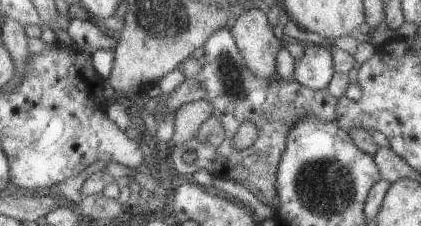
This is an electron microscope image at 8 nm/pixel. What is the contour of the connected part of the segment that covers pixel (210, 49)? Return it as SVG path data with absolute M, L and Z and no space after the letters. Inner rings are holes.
M222 27L210 35L205 46L205 54L199 59L202 73L197 78L204 83L208 95L206 100L213 104L213 116L218 117L226 129L226 139L221 145L204 144L198 136L177 145L173 149L171 159L180 174L193 175L198 169L208 169L217 178L234 180L243 187L252 187L260 193L262 203L267 204L277 195L275 192L276 169L282 151L285 151L286 135L294 123L302 121L304 115L314 115L322 121L336 119L337 99L327 89L312 91L298 81L284 81L280 77L274 79L258 79L252 77L246 69L245 61L238 52L237 40L230 27ZM243 123L252 123L258 129L258 139L245 149L238 149L234 139L238 135L238 127ZM192 151L196 159L186 163L182 155Z

